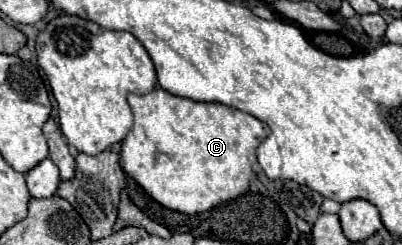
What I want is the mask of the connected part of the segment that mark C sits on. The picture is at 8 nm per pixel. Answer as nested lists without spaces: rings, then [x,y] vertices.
[[[158,86],[142,96],[130,94],[128,104],[134,114],[134,126],[122,140],[120,166],[156,202],[182,214],[198,214],[249,191],[250,176],[256,168],[256,148],[270,134],[264,122],[224,104],[206,104],[174,96]]]

